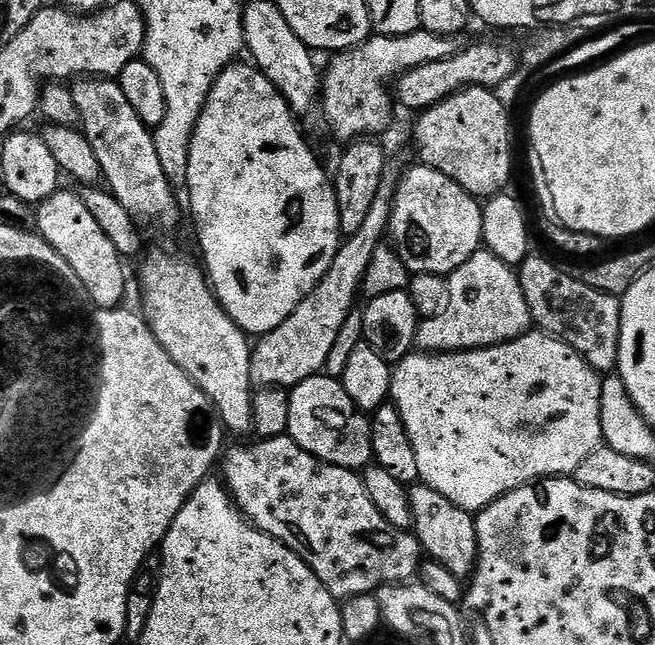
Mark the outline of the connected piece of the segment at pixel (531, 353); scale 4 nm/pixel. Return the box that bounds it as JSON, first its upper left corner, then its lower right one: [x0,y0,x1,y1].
[390,330,604,514]

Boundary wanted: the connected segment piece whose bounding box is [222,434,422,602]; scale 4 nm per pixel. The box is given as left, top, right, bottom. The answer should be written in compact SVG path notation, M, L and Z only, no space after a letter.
M288 434L261 439L260 444L249 448L236 448L223 457L223 483L232 497L233 504L251 520L260 531L282 542L330 590L337 601L351 600L353 596L375 593L383 584L403 584L411 581L420 571L422 549L415 535L403 528L390 526L386 518L370 502L363 479L355 471L331 465L308 453Z

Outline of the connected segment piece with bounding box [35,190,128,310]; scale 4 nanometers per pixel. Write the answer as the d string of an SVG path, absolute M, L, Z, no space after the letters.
M57 190L50 198L46 198L35 209L36 232L66 262L70 262L70 270L78 274L78 282L86 290L89 301L97 309L119 308L125 303L124 287L128 280L124 277L125 261L114 250L114 242L106 238L106 233L98 227L90 210L86 210L86 202L75 191Z

